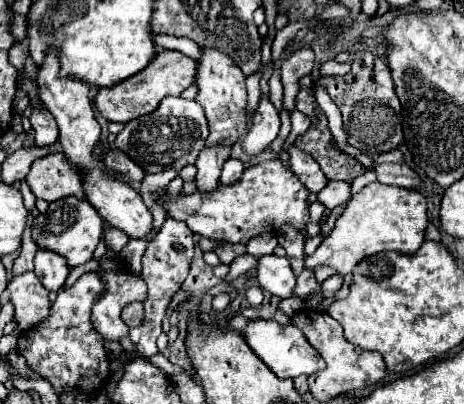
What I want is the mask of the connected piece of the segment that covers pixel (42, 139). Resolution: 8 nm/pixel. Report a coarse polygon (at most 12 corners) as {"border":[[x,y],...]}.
{"border":[[34,108],[30,122],[40,148],[58,140],[58,126],[48,110]]}

